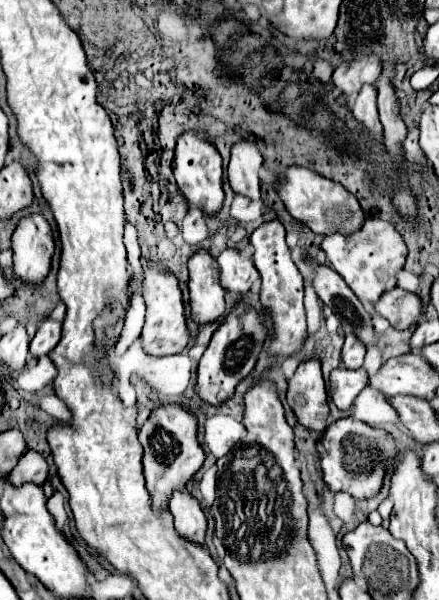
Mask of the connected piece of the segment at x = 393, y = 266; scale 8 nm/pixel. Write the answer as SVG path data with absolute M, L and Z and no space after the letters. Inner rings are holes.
M367 218L353 234L327 234L321 248L327 254L331 268L343 276L357 298L369 304L377 302L383 292L395 288L395 274L403 268L407 258L407 246L401 234L393 228L393 224L379 218Z

